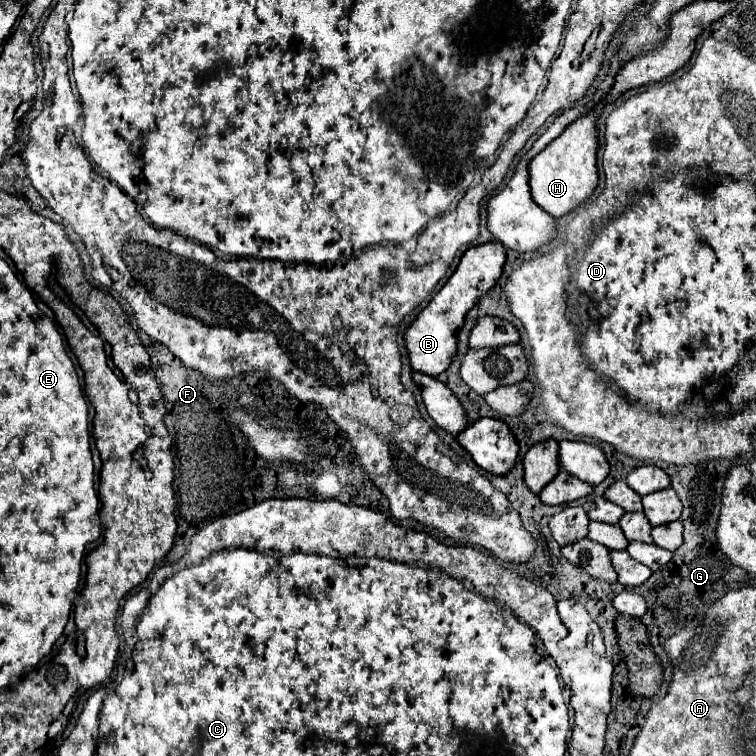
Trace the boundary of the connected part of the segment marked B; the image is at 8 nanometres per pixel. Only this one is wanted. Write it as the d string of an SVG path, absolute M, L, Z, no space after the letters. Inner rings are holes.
M488 242L480 246L472 246L464 252L456 272L448 278L442 290L430 300L430 304L416 316L416 320L404 332L404 344L410 356L412 370L438 376L442 374L456 354L456 332L462 328L466 312L496 284L502 274L502 266L506 262L506 250L500 242Z

